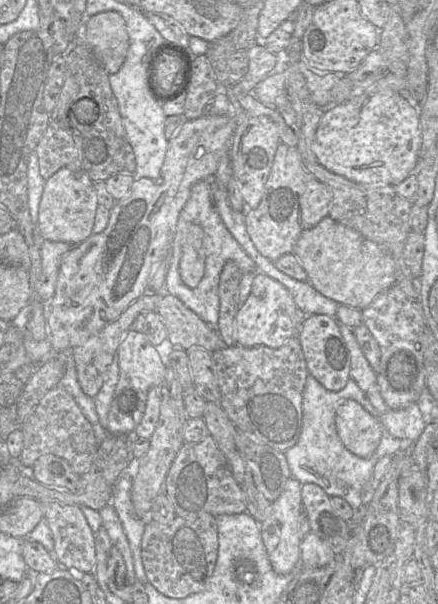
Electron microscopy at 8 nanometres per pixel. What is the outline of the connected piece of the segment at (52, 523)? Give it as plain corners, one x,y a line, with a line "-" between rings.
40,501
43,517
51,530
55,556
63,568
75,568
80,572
91,572
96,563
95,533
89,526
79,506
66,505
58,501

